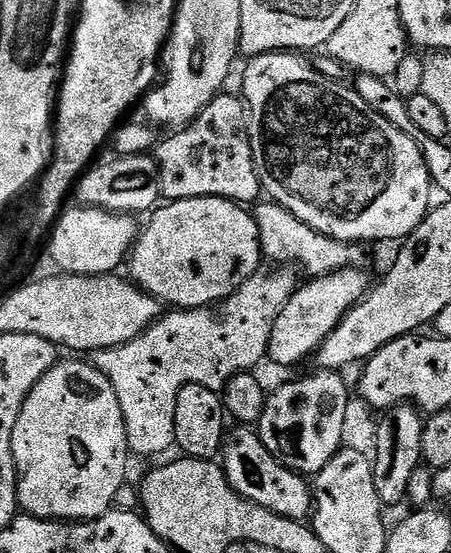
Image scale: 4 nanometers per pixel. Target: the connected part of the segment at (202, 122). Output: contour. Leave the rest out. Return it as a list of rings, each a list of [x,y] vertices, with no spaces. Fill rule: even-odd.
[[[220,93],[204,108],[196,120],[176,130],[166,140],[160,140],[153,157],[157,162],[161,197],[170,201],[185,201],[188,198],[221,197],[237,204],[254,204],[261,195],[260,181],[254,169],[248,131],[248,118],[244,102],[238,96]]]

